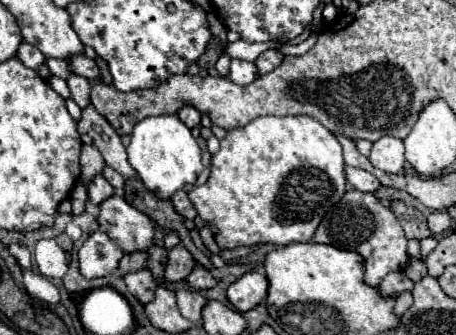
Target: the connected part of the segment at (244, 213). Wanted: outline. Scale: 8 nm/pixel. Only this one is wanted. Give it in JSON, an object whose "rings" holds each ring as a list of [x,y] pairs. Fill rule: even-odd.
{"rings":[[[294,115],[294,117],[256,117],[242,129],[228,131],[220,141],[220,151],[212,155],[210,179],[190,191],[190,201],[194,203],[198,215],[206,221],[214,233],[220,249],[236,249],[244,245],[272,243],[288,245],[294,241],[312,241],[318,223],[326,211],[336,205],[344,195],[344,159],[338,139],[314,117]]]}

